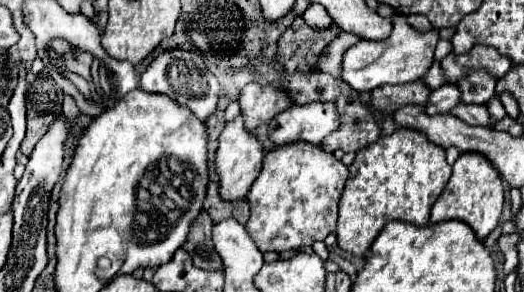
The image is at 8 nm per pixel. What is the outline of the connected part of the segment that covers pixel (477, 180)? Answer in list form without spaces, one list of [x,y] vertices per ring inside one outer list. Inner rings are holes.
[[[463,153],[453,165],[453,175],[445,185],[443,193],[435,201],[431,209],[431,223],[441,221],[463,221],[467,223],[479,241],[483,241],[499,223],[503,207],[503,181],[501,175],[485,161],[485,157],[477,157],[477,153]]]

